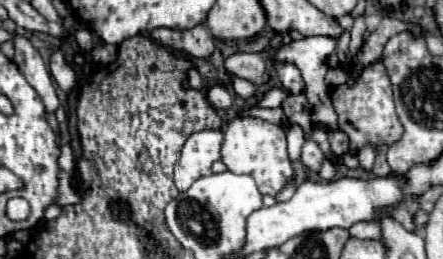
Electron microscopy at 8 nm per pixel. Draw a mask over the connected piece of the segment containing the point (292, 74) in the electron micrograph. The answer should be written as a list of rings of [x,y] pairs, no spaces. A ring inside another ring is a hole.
[[[282,63],[282,65],[276,67],[276,73],[278,73],[278,79],[280,79],[280,83],[284,85],[284,89],[286,89],[288,93],[298,95],[298,93],[304,91],[302,75],[300,75],[300,71],[298,71],[294,65],[290,65],[290,63]]]

